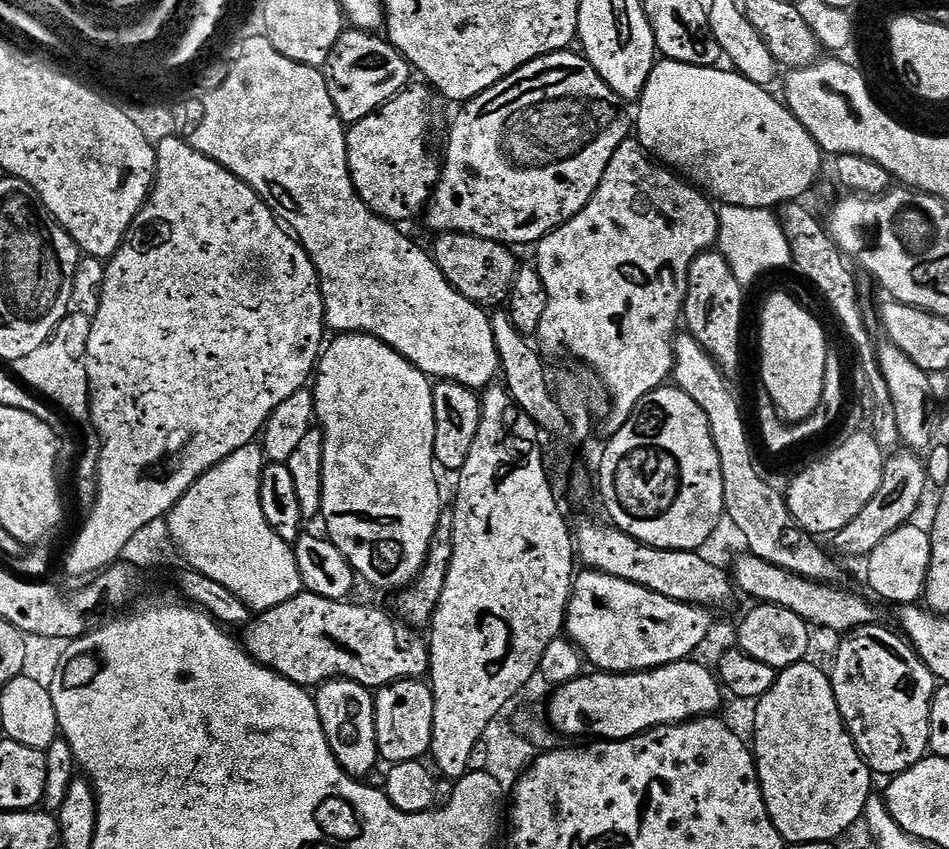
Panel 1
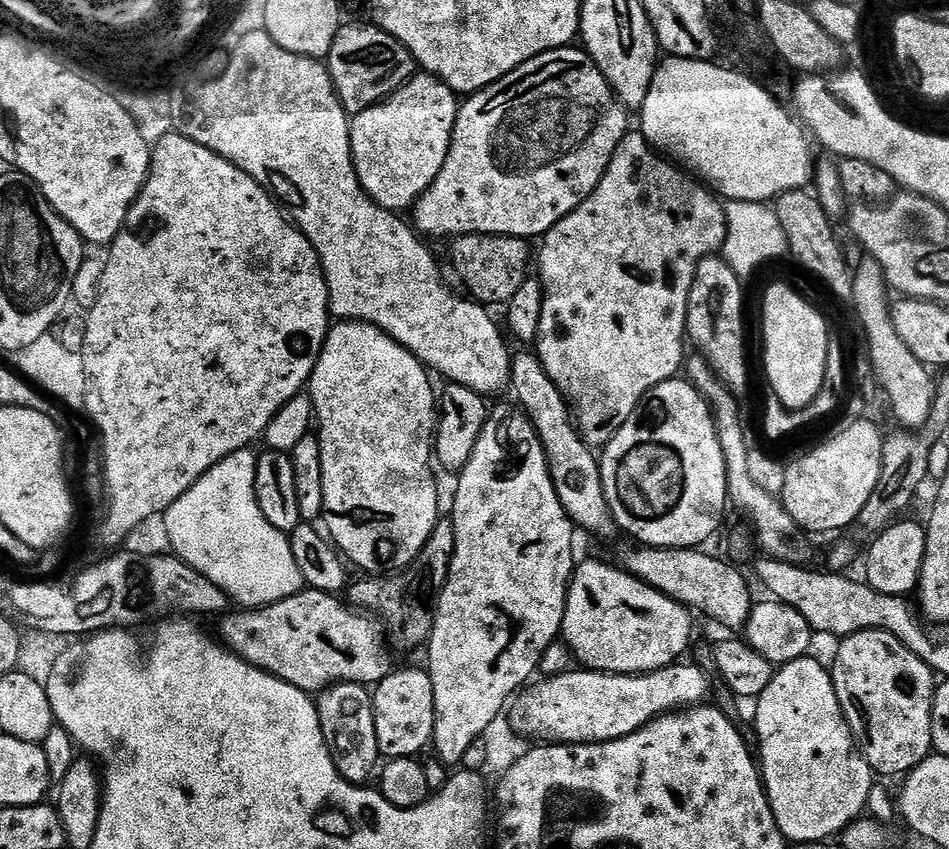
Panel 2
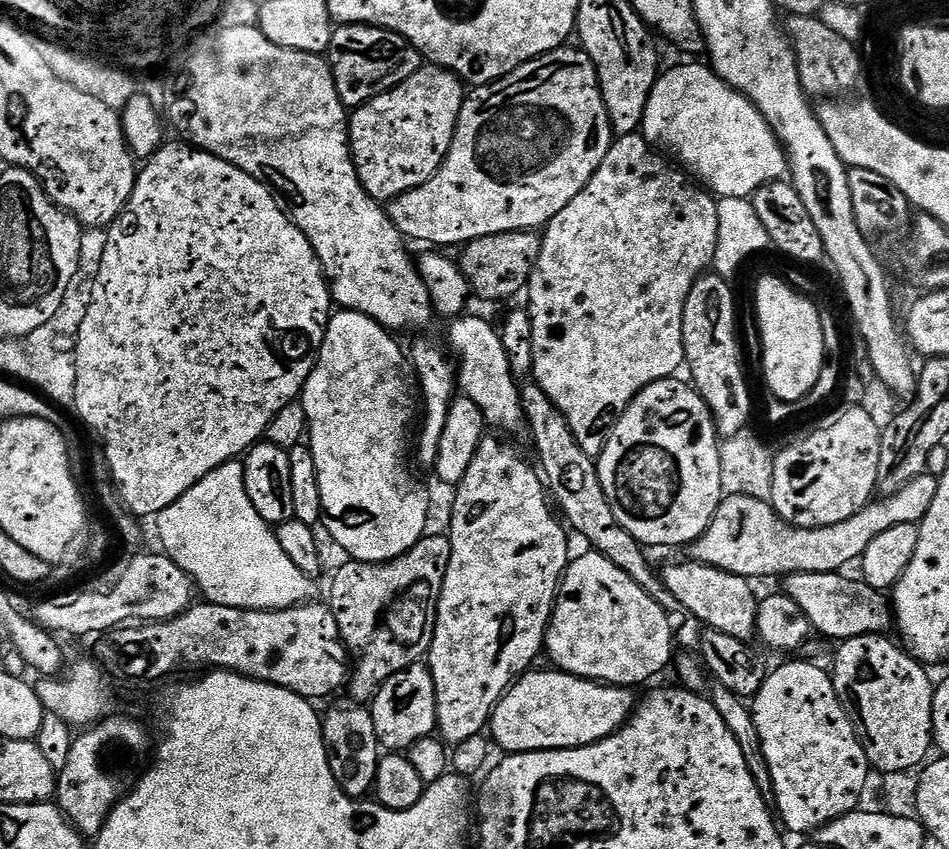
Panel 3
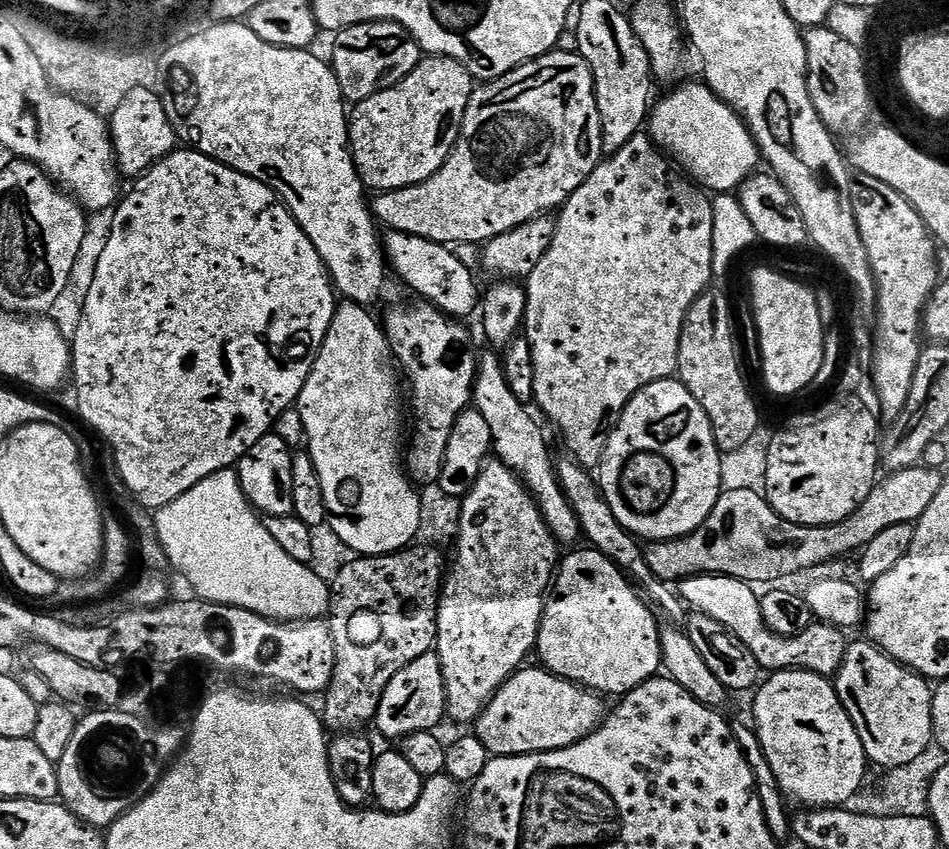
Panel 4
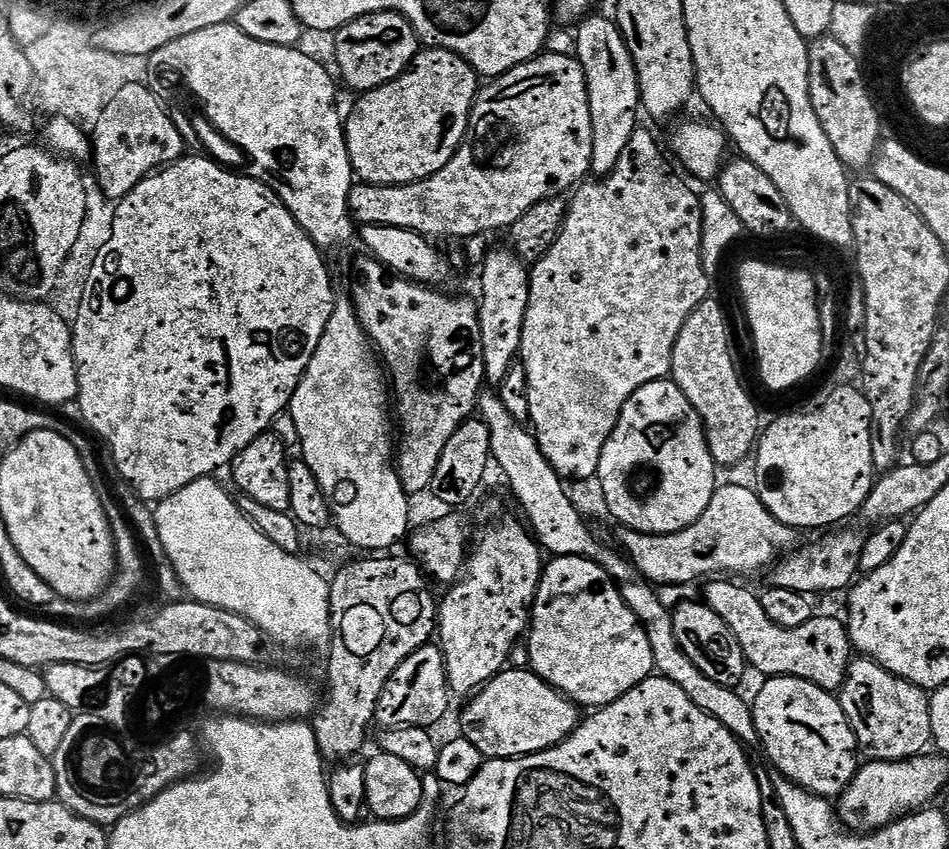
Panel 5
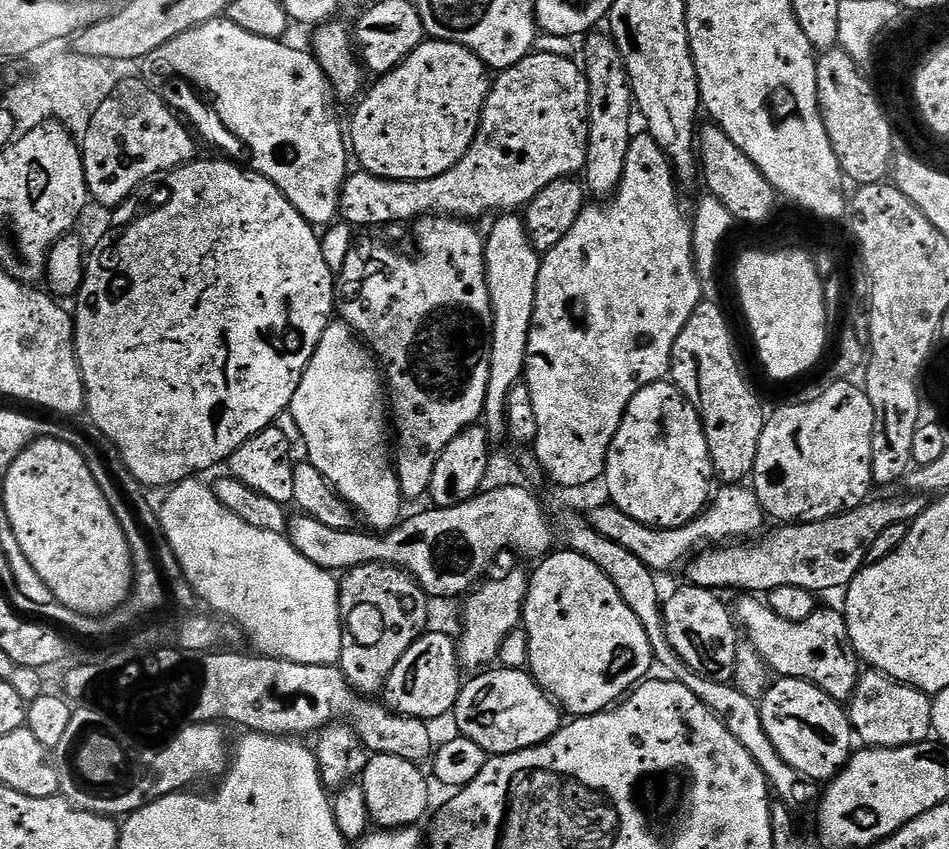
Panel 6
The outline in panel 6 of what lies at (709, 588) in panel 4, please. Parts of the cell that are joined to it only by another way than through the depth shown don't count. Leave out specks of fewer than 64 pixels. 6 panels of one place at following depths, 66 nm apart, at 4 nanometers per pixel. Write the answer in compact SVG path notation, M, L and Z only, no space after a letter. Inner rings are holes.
M740 594L735 598L735 623L743 631L744 628L748 631L747 643L777 677L810 682L837 702L852 699L852 691L862 675L862 668L848 642L843 611L836 609L835 612L832 608L820 606L814 614L810 614L810 618L802 618L802 622L786 622L786 618L778 618L767 603L760 601L759 604L755 595Z

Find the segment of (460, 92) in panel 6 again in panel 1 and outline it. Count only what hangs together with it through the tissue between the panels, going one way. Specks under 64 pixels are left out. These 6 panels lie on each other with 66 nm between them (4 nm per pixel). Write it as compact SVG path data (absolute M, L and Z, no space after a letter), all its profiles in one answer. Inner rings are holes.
M413 83L405 88L393 100L389 100L380 111L372 112L347 129L348 169L352 175L356 192L362 198L362 202L366 202L370 211L378 214L384 220L393 222L412 220L419 212L421 215L427 209L436 181L440 178L437 157L435 160L428 153L428 131L432 128L432 96L434 97L434 92L427 83L419 83Z

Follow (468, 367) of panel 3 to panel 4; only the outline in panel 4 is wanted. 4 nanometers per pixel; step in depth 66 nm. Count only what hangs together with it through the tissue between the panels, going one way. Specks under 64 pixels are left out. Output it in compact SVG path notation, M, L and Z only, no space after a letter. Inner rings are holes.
M499 355L479 357L476 382L472 386L472 404L490 426L495 459L502 461L528 489L540 508L540 517L552 531L552 537L561 545L572 544L576 539L579 541L582 536L580 523L556 478L554 459L548 453L548 440L543 430L536 425L535 418L527 412L529 409L526 405L518 402L518 398L514 398L511 393Z

